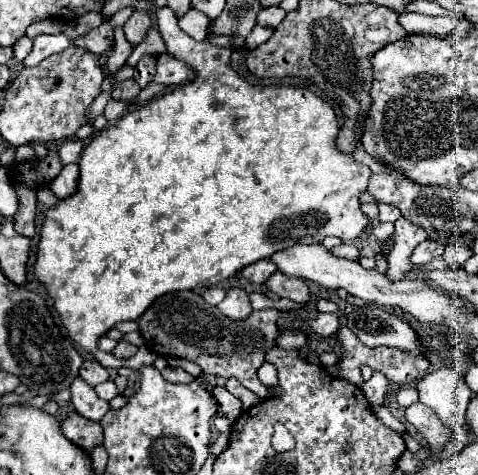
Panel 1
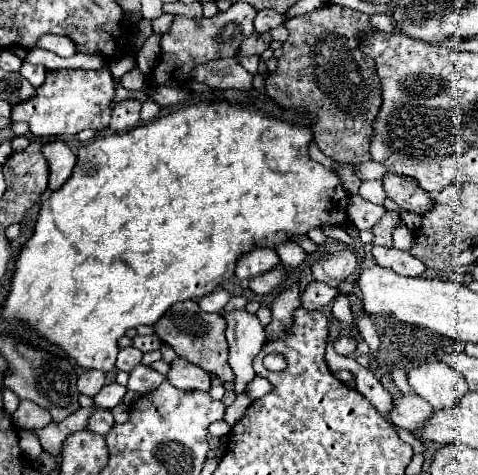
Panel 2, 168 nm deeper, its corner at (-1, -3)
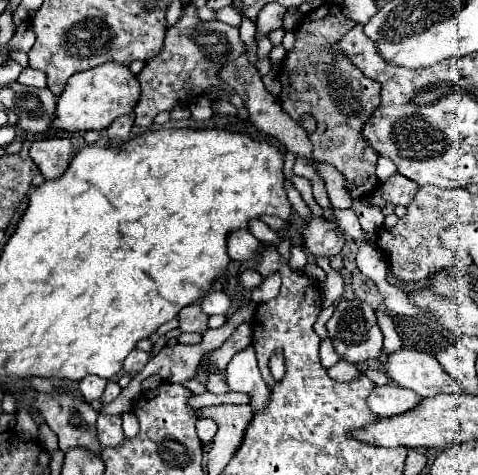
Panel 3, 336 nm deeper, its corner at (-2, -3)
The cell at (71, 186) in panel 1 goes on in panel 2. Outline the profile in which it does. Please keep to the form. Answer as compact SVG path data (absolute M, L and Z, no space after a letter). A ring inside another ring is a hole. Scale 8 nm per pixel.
M52 141L42 147L44 157L50 163L50 191L58 191L72 175L72 169L76 165L76 155L70 151L70 147L62 141Z

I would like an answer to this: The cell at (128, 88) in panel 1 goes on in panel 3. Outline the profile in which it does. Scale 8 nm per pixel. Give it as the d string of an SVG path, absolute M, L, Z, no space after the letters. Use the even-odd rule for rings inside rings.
M121 115L121 117L117 117L117 119L109 125L109 129L107 129L111 147L119 147L121 143L129 141L129 137L131 137L131 127L133 127L133 115Z

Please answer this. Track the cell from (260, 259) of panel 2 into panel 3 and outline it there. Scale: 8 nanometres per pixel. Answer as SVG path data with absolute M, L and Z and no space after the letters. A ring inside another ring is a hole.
M233 231L227 241L227 253L235 261L253 261L259 251L259 241L247 231Z

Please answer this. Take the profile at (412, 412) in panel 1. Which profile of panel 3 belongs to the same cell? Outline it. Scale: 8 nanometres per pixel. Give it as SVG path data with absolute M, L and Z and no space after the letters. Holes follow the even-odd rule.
M383 385L383 387L375 387L369 393L367 403L375 415L393 417L393 415L401 415L413 409L419 403L419 397L415 391L401 389L395 385Z

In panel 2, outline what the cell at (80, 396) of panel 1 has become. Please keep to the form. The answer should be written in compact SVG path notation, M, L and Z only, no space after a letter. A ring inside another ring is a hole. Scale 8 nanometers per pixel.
M96 409L96 411L90 415L86 429L92 431L92 433L98 433L98 435L106 435L112 425L114 425L114 419L112 419L110 411L108 411L108 409Z

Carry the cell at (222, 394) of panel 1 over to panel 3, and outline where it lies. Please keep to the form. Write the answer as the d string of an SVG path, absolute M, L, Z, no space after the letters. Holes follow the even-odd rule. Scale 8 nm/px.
M203 341L199 345L165 345L155 357L149 359L137 379L143 381L155 373L159 373L161 379L167 383L183 383L187 379L193 379L205 351L207 347Z

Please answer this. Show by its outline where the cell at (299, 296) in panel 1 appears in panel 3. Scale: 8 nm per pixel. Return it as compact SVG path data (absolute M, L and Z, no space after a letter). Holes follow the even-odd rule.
M245 269L245 271L237 277L237 281L239 281L239 285L245 287L245 289L255 289L255 287L261 285L263 277L261 277L255 269Z

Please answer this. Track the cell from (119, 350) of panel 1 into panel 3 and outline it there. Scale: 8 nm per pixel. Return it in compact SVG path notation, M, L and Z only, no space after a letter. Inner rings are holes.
M133 349L133 351L127 355L127 359L125 359L123 371L129 373L129 375L137 375L137 373L145 367L147 361L149 361L149 353L145 353L145 351L141 351L141 349Z

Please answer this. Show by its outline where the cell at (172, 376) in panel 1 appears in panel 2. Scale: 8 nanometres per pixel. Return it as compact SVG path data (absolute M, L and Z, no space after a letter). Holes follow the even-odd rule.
M140 365L140 367L136 367L136 369L130 373L130 381L128 381L126 387L128 387L130 391L136 391L136 393L144 395L144 393L148 393L148 391L154 391L154 389L156 389L160 383L164 383L164 381L166 381L166 375L154 371L154 369L146 367L146 365Z

